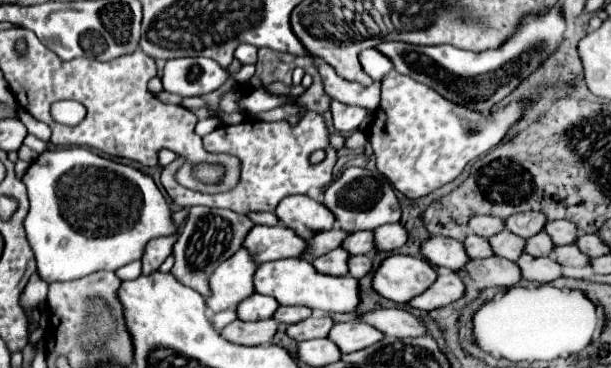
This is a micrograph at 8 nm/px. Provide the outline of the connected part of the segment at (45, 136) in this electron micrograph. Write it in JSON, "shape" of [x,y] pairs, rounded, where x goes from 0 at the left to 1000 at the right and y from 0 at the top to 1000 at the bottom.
{"shape":[[[31,296],[31,302],[28,302],[28,313],[34,318],[38,340],[44,345],[44,356],[47,356],[51,367],[64,372],[67,383],[80,383],[80,372],[83,372],[83,351],[80,351],[80,340],[77,340],[77,334],[61,329],[61,323],[57,323],[57,318],[51,318],[41,296]]]}

